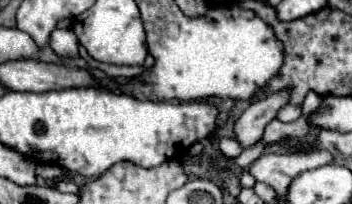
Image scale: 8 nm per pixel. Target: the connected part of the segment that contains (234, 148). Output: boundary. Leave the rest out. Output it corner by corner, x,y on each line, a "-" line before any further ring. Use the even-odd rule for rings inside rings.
221,136
221,138
219,138
219,148
221,148
221,152
223,152
227,158
235,158
235,156
241,154
239,142
233,140
233,138
227,138
227,136

